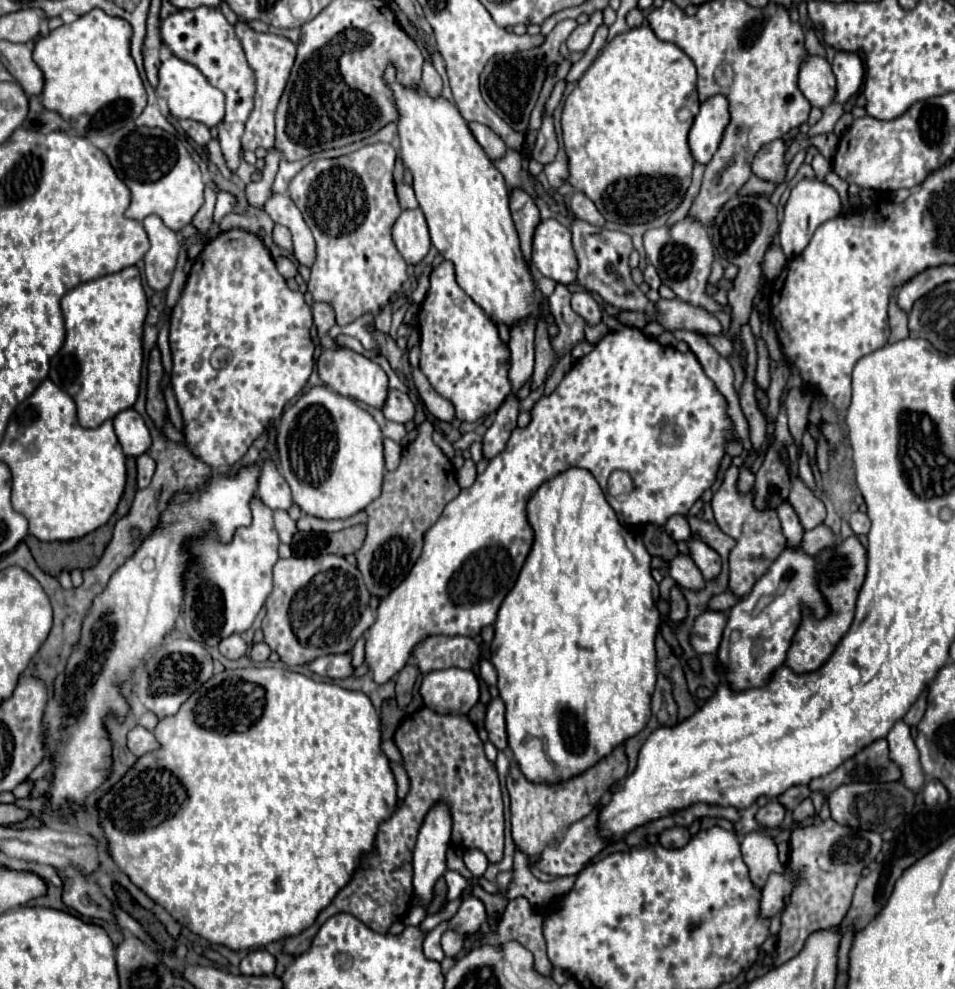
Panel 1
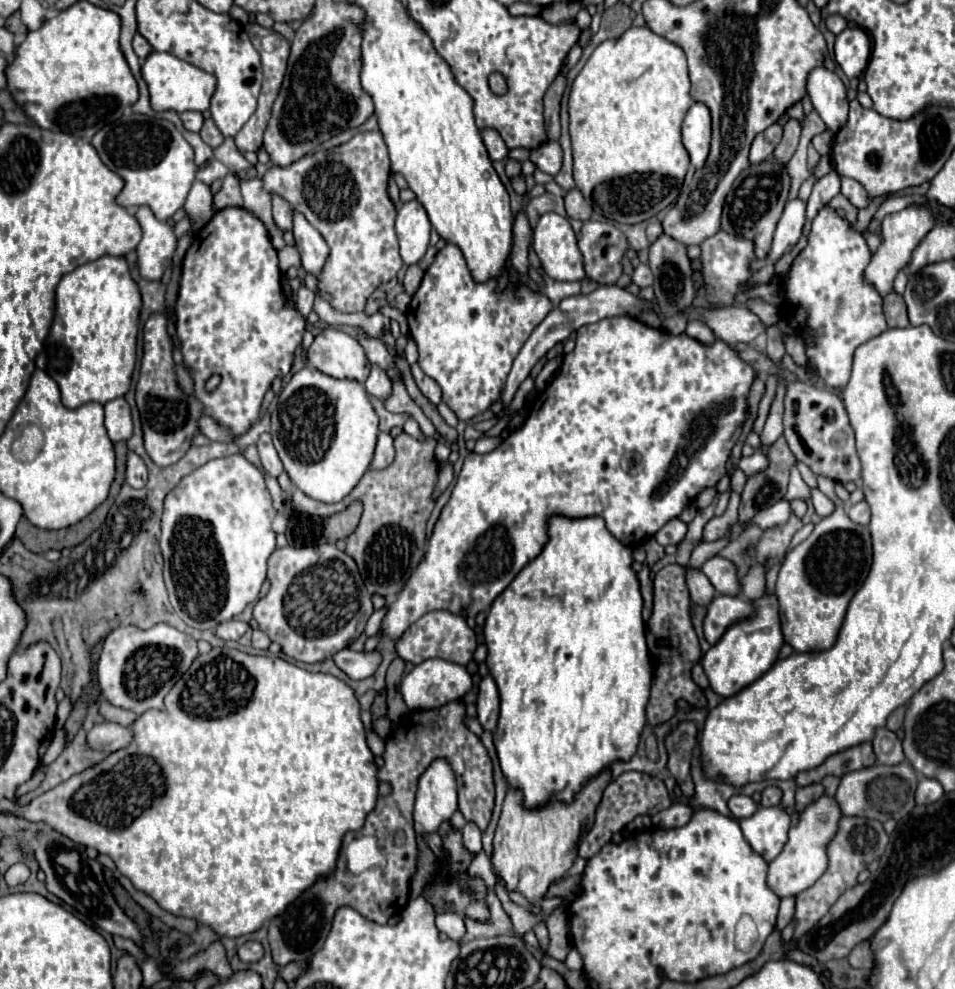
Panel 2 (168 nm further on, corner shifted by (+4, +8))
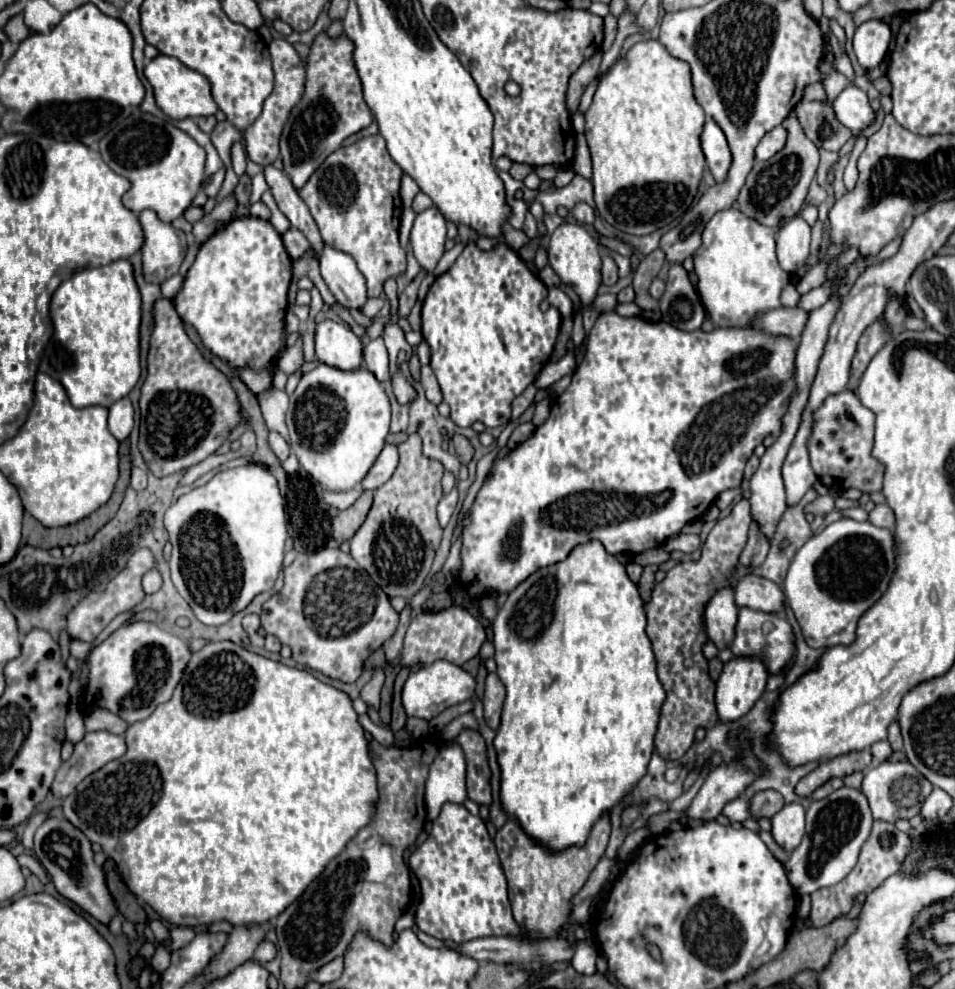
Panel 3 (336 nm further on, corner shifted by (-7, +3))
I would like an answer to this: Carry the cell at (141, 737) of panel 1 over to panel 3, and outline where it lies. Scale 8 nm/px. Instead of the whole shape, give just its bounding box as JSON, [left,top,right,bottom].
[50,731,126,799]

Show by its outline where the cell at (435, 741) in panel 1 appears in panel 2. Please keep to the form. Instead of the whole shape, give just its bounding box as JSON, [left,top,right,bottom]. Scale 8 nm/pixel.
[269,700,495,966]

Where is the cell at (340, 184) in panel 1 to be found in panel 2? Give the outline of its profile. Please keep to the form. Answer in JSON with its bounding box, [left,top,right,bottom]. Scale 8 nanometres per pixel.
[263,130,403,312]

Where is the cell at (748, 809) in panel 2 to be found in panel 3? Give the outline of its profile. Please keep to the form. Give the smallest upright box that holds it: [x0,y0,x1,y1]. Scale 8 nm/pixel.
[722,799,750,823]

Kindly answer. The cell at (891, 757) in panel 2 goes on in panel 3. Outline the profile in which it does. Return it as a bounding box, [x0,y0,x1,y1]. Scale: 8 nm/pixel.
[872,741,892,763]

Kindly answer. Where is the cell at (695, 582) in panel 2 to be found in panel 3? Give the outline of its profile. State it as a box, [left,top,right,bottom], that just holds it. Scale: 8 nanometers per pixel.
[706,587,738,651]

